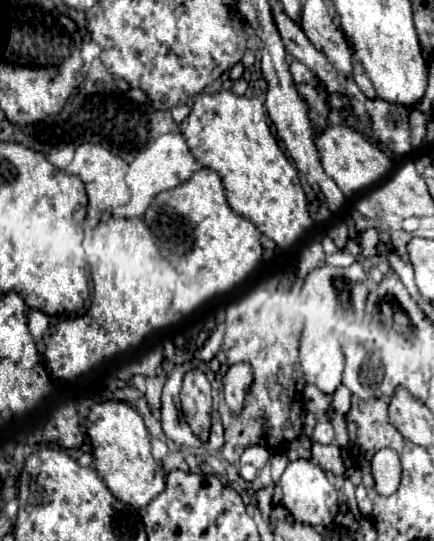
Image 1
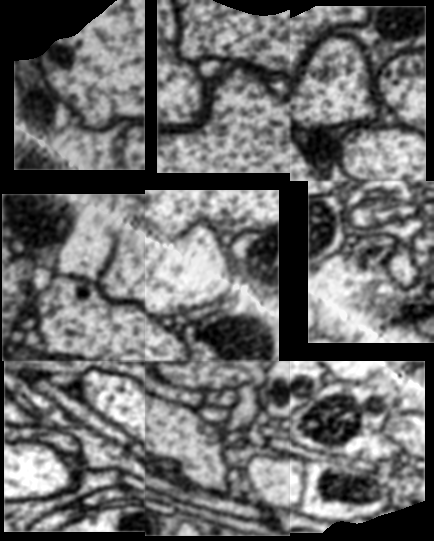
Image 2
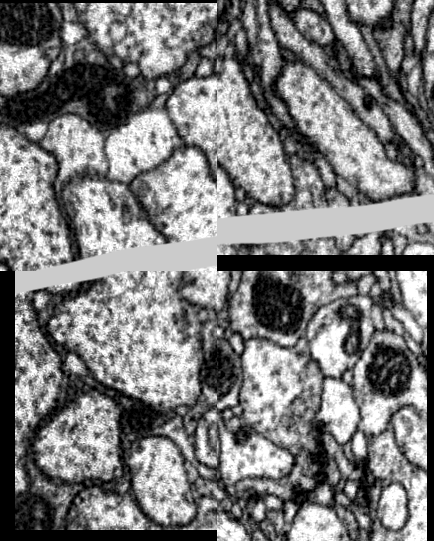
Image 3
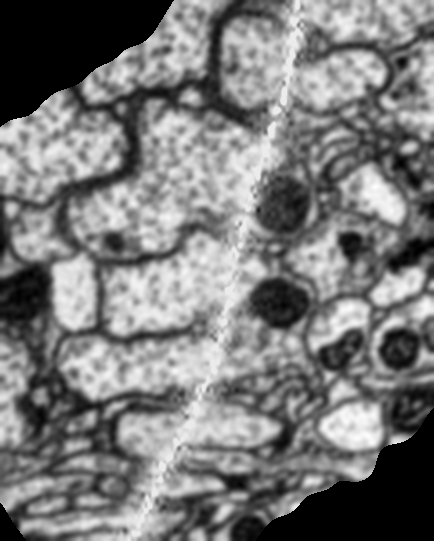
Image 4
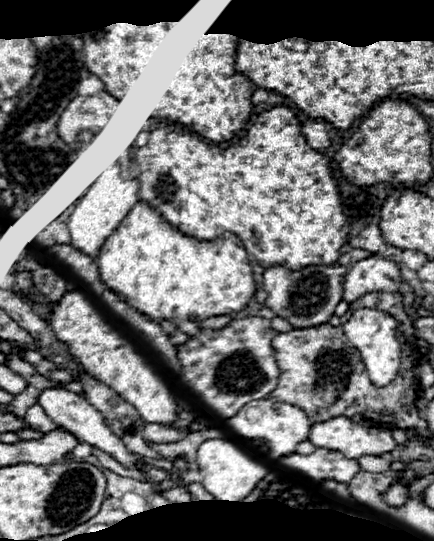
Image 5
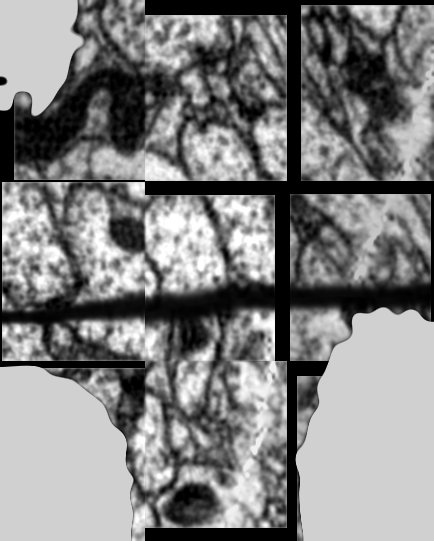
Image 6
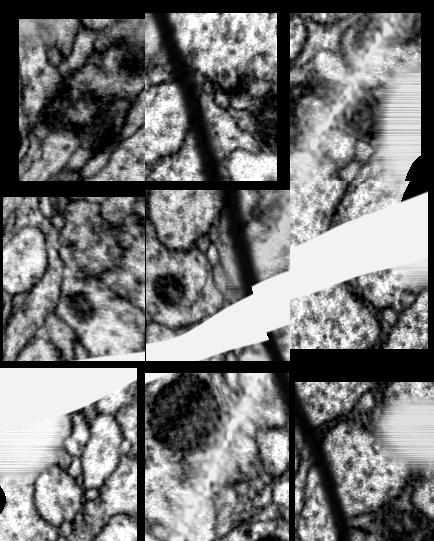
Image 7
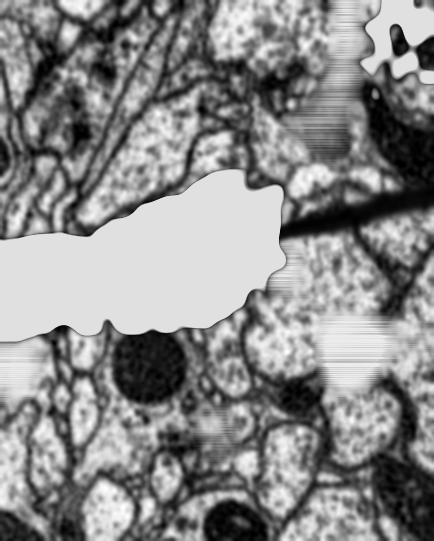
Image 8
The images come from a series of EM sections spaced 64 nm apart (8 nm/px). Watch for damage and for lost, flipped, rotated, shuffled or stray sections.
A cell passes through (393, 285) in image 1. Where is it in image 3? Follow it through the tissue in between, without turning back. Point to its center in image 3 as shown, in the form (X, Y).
(387, 375)

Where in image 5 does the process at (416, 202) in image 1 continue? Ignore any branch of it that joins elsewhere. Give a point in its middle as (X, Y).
(86, 317)

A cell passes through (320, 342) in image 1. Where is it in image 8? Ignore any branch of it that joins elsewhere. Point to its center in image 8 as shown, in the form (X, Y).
(83, 415)

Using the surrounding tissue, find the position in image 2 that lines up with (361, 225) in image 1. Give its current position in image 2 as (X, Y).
(229, 422)

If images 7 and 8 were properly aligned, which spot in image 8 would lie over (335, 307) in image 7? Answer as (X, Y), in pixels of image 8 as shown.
(346, 269)

